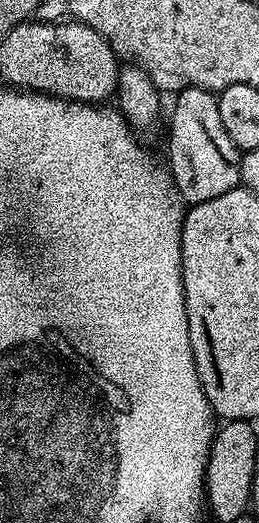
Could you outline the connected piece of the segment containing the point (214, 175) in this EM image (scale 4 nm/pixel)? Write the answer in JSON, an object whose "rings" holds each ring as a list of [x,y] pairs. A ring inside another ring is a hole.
{"rings":[[[186,87],[174,96],[175,108],[171,111],[171,128],[167,131],[167,159],[179,198],[184,204],[213,201],[221,193],[229,193],[240,186],[239,148],[229,141],[225,125],[221,125],[219,100],[212,92],[200,87]]]}

